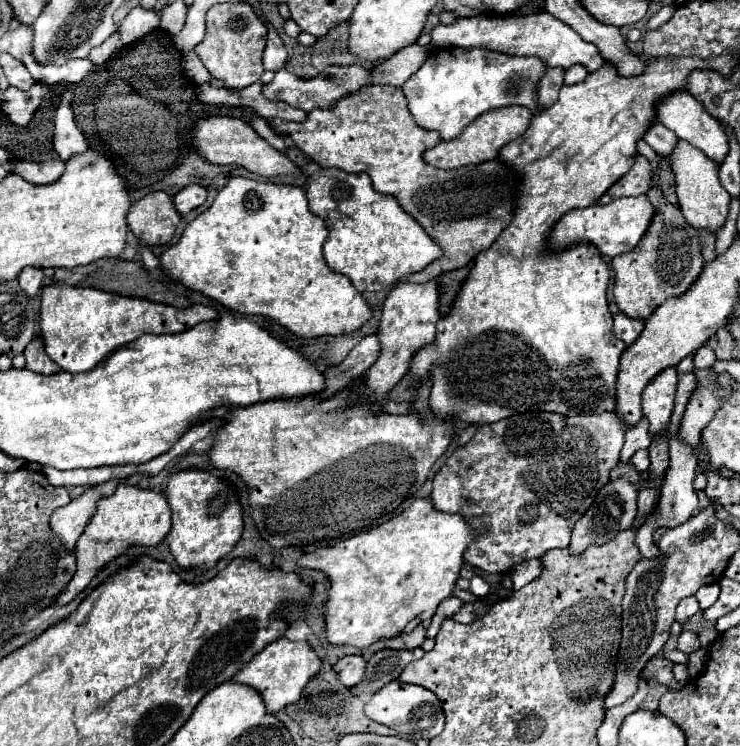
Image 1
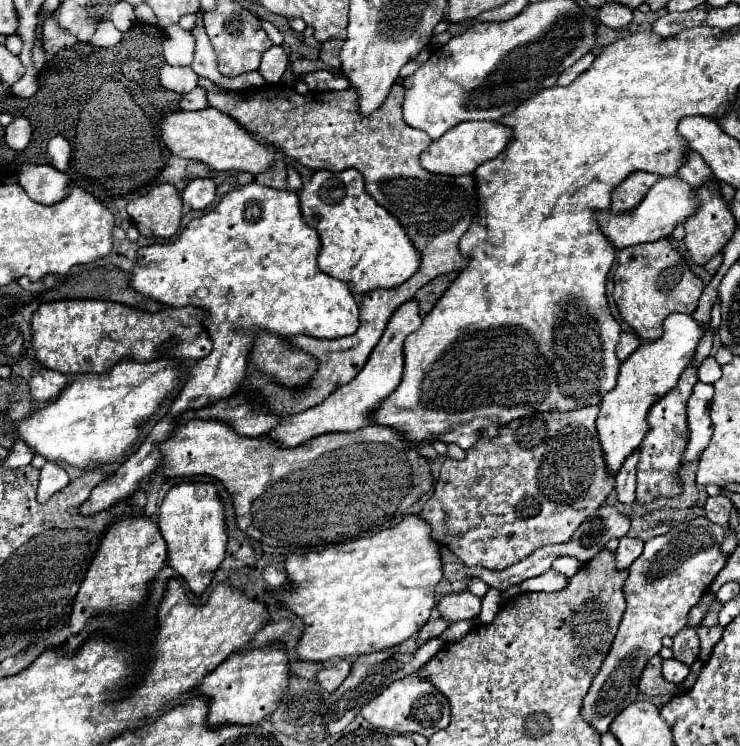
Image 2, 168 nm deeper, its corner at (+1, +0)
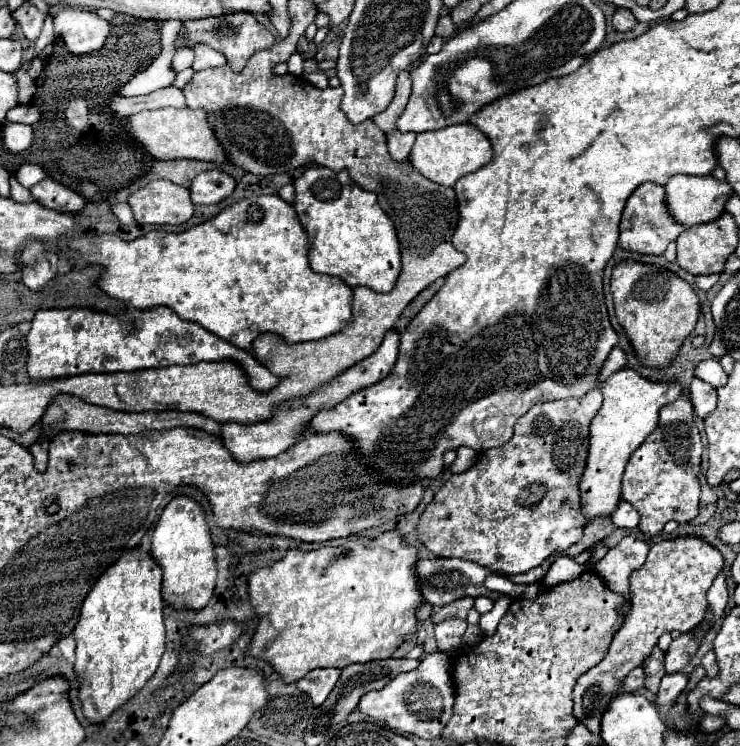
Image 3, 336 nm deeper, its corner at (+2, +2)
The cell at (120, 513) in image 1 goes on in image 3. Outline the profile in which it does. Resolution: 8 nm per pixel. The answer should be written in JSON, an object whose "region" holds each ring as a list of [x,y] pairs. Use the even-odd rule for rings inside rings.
{"region":[[[140,547],[122,555],[104,575],[96,581],[88,597],[84,599],[80,621],[72,631],[76,639],[76,679],[78,699],[88,723],[104,723],[116,709],[138,693],[146,681],[156,673],[160,657],[164,653],[164,599],[162,599],[162,569],[150,553],[142,553]]]}

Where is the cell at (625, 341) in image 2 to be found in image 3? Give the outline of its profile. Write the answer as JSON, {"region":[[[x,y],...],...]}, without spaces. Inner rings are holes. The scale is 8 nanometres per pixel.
{"region":[[[614,347],[614,349],[610,351],[610,355],[608,355],[608,359],[606,359],[604,365],[602,365],[600,381],[606,381],[606,379],[608,379],[612,373],[616,373],[618,369],[624,369],[624,365],[626,365],[626,355],[624,355],[624,351],[618,349],[618,347]]]}

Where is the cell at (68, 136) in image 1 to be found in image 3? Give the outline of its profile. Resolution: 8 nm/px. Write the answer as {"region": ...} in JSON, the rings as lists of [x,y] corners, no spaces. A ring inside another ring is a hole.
{"region":[[[22,165],[16,171],[18,183],[22,183],[26,189],[30,189],[36,183],[40,183],[44,177],[46,177],[46,171],[42,167],[38,167],[38,165]]]}

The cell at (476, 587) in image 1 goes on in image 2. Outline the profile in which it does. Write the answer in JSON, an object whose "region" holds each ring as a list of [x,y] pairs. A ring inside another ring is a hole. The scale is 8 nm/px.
{"region":[[[489,589],[487,593],[485,593],[485,597],[481,597],[481,613],[479,613],[479,621],[481,623],[491,623],[493,621],[493,617],[495,617],[495,613],[497,613],[497,609],[499,609],[499,591],[497,589]]]}

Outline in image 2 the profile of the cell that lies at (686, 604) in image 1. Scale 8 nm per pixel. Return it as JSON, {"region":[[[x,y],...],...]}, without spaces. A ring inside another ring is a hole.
{"region":[[[699,625],[699,627],[697,627],[697,637],[699,637],[699,641],[701,641],[701,653],[699,653],[701,661],[707,661],[707,659],[709,659],[709,653],[711,653],[711,649],[715,647],[715,643],[721,639],[723,630],[724,628],[720,625],[713,627],[703,627],[703,625]]]}

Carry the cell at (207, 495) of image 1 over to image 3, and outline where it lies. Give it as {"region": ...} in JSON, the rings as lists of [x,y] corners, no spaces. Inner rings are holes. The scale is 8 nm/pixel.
{"region":[[[186,495],[174,497],[162,511],[154,535],[150,555],[164,573],[162,597],[176,611],[200,611],[208,605],[216,587],[216,555],[202,507]]]}

